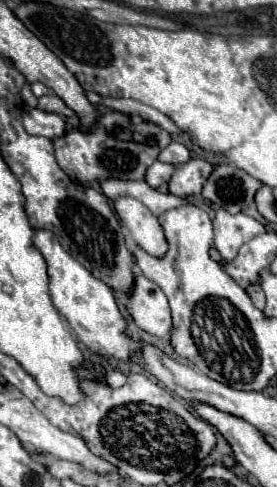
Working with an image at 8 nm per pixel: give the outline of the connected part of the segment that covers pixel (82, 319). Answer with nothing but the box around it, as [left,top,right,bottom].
[34,229,134,361]

